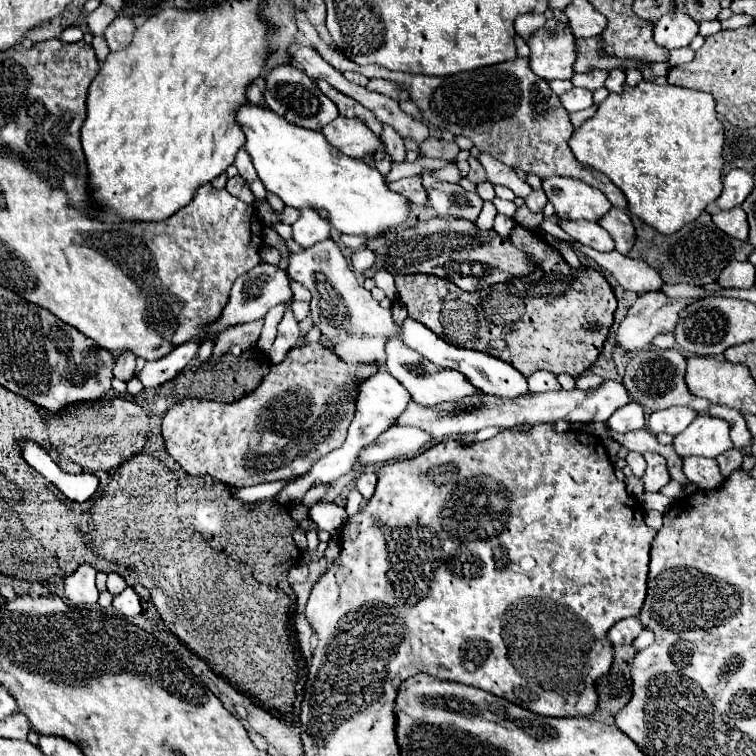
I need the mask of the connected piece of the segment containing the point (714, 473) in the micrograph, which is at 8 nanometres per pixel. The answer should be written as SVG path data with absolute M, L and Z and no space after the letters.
M686 457L684 459L684 473L700 489L714 489L722 483L722 475L720 475L716 459Z

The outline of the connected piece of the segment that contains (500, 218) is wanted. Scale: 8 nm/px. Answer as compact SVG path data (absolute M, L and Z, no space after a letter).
M496 215L496 219L494 219L494 231L496 233L500 233L500 235L504 235L504 237L508 237L510 235L510 231L513 229L515 222L513 219L506 217L506 215Z

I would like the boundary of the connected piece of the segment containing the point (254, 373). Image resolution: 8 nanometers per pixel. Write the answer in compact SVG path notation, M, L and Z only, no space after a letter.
M248 349L240 357L234 357L232 353L226 353L226 355L220 357L220 361L214 361L214 359L200 361L198 357L194 357L182 369L182 373L176 379L172 379L172 381L168 381L164 385L158 385L158 401L162 401L162 407L166 411L172 405L176 405L178 401L186 399L186 397L232 403L232 401L242 399L242 395L248 395L250 391L254 391L262 383L268 369L270 369L268 355L264 351L260 351L260 349Z

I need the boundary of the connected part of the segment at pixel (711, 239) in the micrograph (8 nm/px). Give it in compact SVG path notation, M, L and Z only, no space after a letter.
M628 213L632 219L632 225L636 229L636 241L634 247L630 249L628 257L630 259L642 259L648 263L652 269L656 269L662 277L664 283L674 285L674 283L692 283L692 285L712 285L716 283L718 275L722 269L732 263L732 261L748 261L750 253L754 247L748 241L738 241L722 233L710 219L710 213L702 213L696 221L684 225L678 233L674 235L662 235L656 229L650 229L644 221Z

